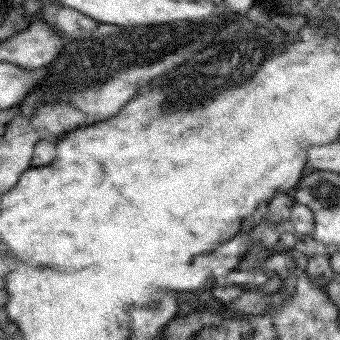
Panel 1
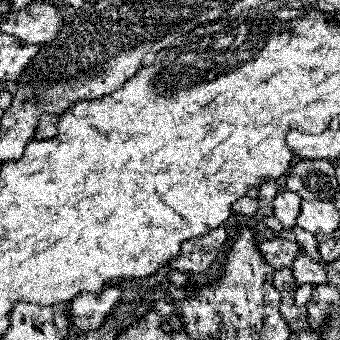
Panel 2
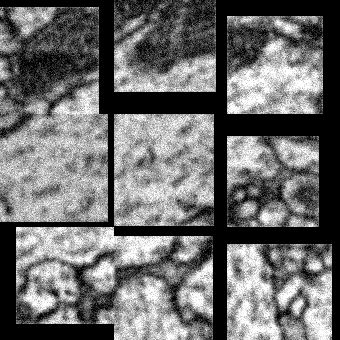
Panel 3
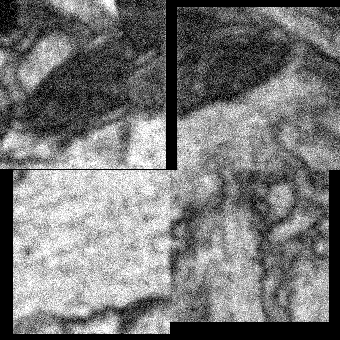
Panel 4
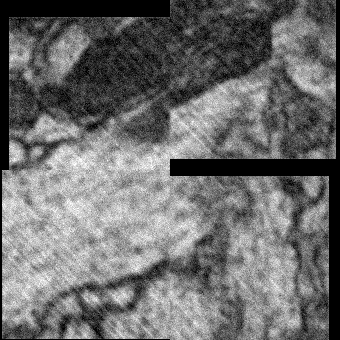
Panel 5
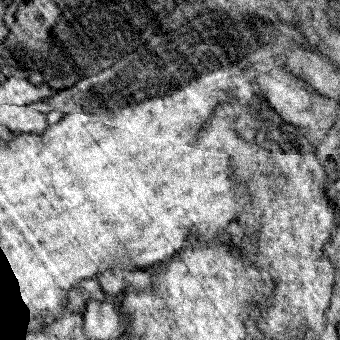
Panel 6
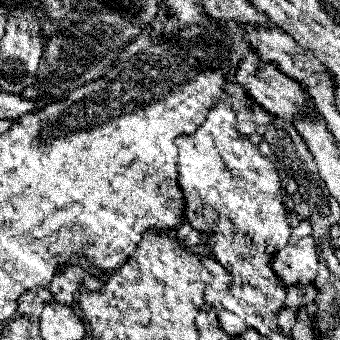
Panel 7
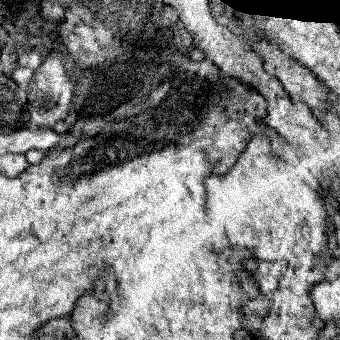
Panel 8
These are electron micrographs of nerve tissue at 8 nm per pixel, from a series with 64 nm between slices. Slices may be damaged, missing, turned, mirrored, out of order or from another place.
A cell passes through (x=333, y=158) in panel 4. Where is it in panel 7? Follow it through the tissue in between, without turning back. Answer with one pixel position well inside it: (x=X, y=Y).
(x=281, y=96)

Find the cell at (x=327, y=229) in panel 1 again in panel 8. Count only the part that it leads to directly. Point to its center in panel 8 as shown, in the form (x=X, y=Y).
(x=334, y=300)

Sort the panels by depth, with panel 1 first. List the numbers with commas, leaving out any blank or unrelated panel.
1, 2, 3, 4, 5, 6, 7, 8

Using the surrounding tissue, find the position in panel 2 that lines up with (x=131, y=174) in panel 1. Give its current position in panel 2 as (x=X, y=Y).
(x=136, y=147)

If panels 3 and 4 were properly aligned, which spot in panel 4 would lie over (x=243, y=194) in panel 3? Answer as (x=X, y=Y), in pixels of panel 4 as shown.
(x=250, y=174)

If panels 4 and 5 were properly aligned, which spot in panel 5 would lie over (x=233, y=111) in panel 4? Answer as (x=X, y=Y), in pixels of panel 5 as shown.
(x=246, y=87)

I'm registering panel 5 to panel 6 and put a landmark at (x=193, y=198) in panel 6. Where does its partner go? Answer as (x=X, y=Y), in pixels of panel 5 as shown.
(x=169, y=212)

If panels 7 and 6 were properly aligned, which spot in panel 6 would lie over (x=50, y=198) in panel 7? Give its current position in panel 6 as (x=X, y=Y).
(x=99, y=189)

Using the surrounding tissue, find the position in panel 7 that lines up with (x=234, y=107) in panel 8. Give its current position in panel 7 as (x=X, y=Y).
(x=202, y=66)

